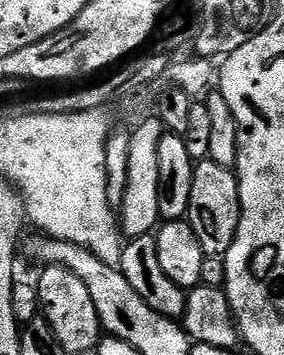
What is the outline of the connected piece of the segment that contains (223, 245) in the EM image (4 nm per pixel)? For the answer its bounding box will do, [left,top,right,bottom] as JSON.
[185,159,240,256]

